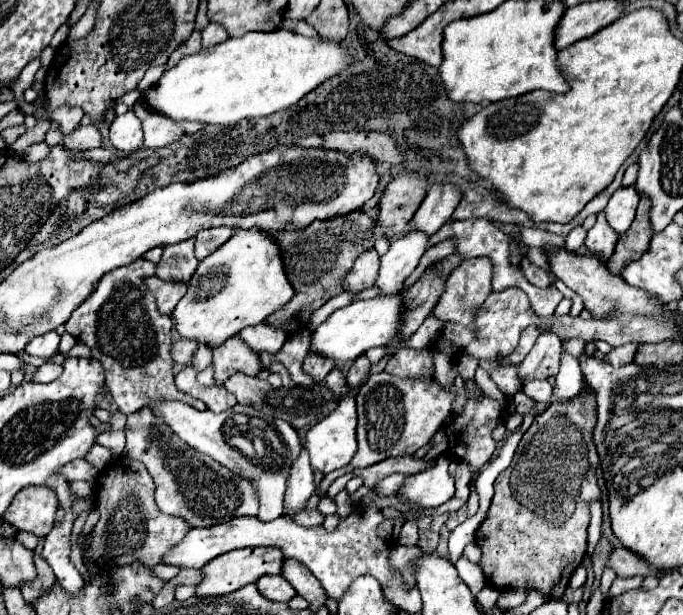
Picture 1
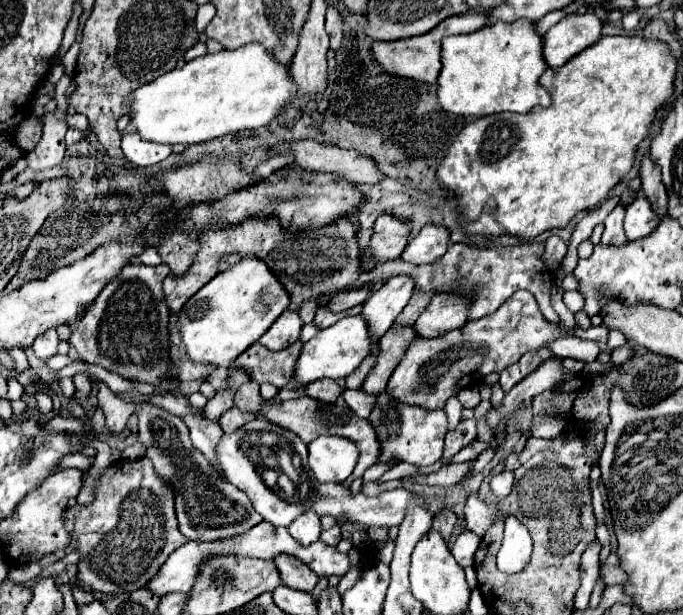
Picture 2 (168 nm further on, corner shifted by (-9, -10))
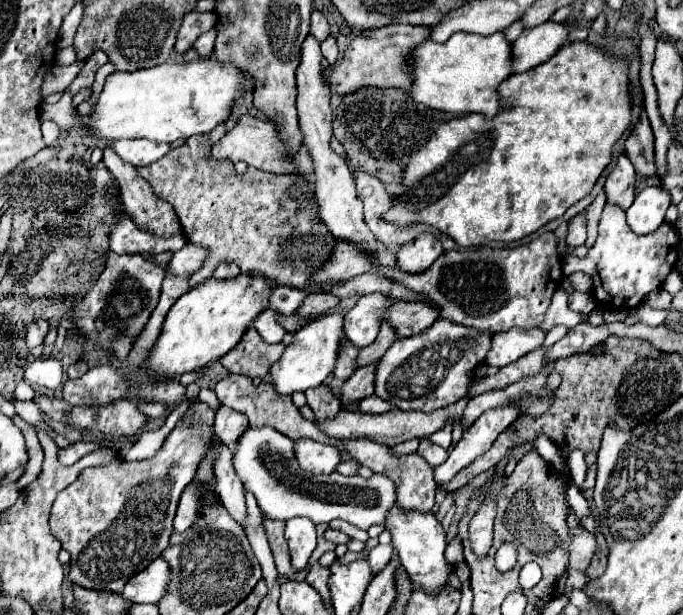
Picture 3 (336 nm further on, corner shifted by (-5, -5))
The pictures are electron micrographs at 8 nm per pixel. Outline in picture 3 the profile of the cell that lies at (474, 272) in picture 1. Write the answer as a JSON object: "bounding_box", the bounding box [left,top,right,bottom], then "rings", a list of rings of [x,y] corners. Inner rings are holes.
{"bounding_box":[386,301,440,337],"rings":[[[394,301],[386,319],[400,337],[410,337],[422,333],[436,319],[440,319],[440,307],[426,301]]]}

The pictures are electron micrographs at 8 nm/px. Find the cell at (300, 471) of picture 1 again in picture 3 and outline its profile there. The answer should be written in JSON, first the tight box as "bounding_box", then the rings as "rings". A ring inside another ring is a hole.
{"bounding_box":[286,517,316,571],"rings":[[[294,517],[286,521],[286,541],[290,547],[290,557],[292,565],[296,571],[302,571],[308,557],[316,549],[316,527],[312,521]]]}

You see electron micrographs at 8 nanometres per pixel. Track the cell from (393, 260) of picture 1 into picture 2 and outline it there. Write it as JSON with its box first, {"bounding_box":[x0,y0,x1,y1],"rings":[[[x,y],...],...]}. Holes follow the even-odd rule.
{"bounding_box":[362,276,414,354],"rings":[[[396,276],[384,282],[362,306],[362,316],[368,324],[368,334],[372,340],[372,354],[378,352],[378,340],[392,326],[394,318],[402,312],[414,294],[412,278]]]}

